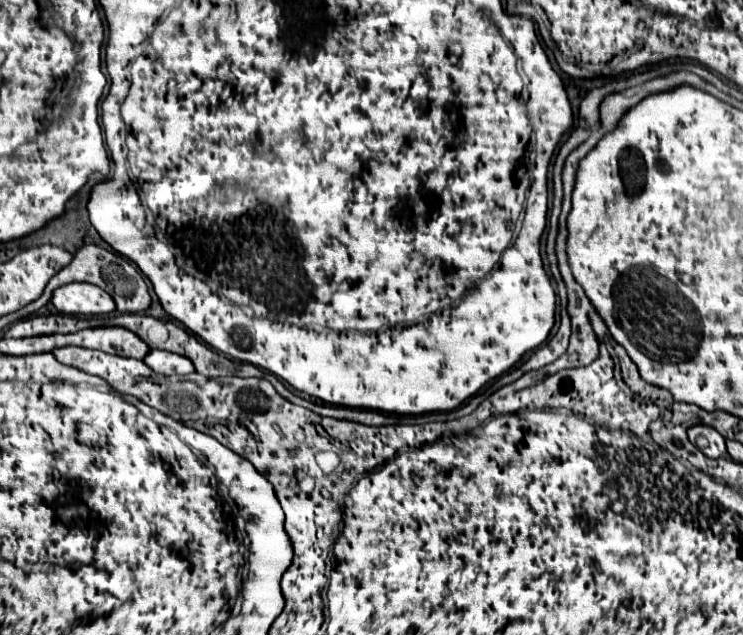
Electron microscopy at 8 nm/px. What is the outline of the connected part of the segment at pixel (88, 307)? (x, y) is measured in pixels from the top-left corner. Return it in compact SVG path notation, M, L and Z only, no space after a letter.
M73 282L57 288L53 292L51 304L65 314L103 316L103 314L115 312L115 302L111 302L111 296L105 294L105 290L83 282Z

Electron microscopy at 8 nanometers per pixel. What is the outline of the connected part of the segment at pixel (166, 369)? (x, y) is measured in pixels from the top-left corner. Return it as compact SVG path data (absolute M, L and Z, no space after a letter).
M151 350L145 360L143 360L151 370L155 370L157 374L163 376L171 376L171 374L191 374L195 372L195 368L191 366L191 362L187 362L187 358L183 358L181 354L171 354L167 350Z

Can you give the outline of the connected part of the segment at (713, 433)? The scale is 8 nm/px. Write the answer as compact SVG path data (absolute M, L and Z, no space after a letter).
M697 424L697 426L691 426L691 428L687 430L687 434L689 434L689 440L691 440L707 458L727 456L725 438L723 438L717 430L711 430L711 426Z

